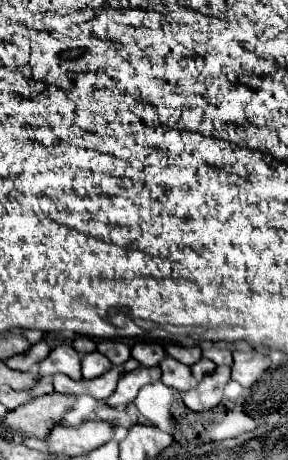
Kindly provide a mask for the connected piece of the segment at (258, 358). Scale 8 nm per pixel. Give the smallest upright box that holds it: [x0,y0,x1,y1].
[231,351,271,387]

